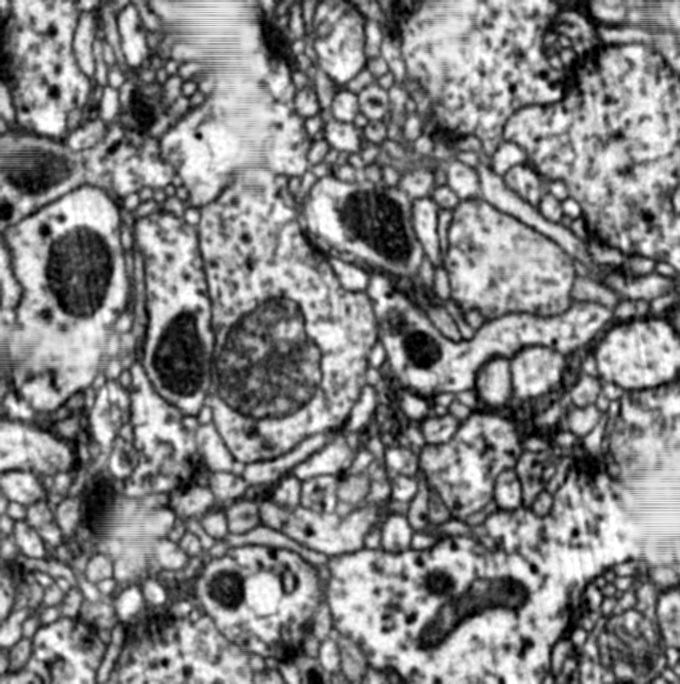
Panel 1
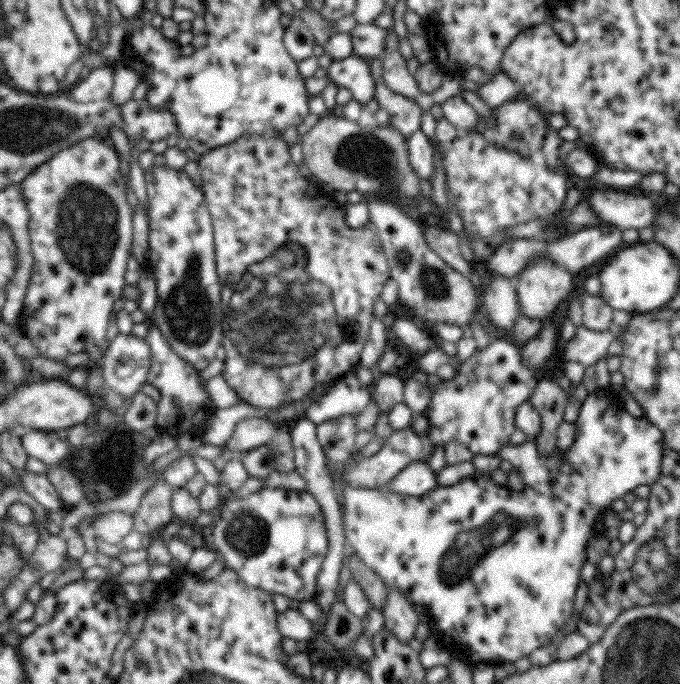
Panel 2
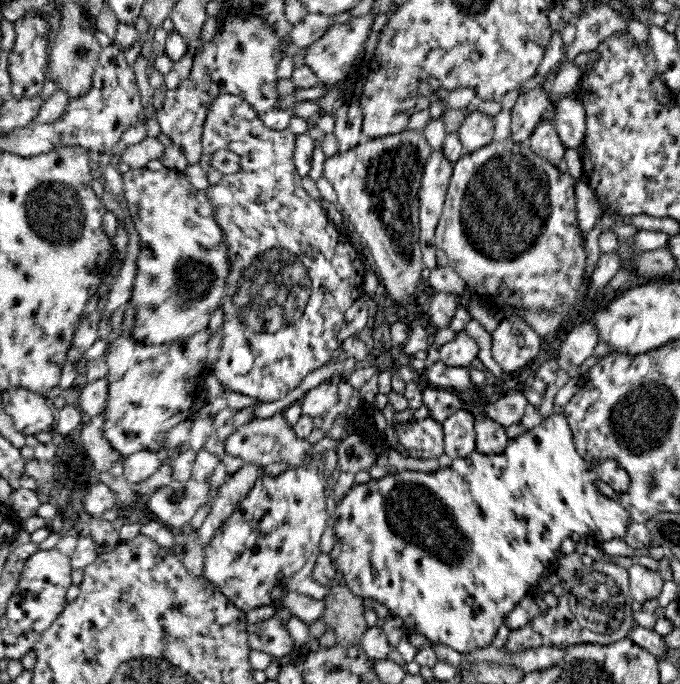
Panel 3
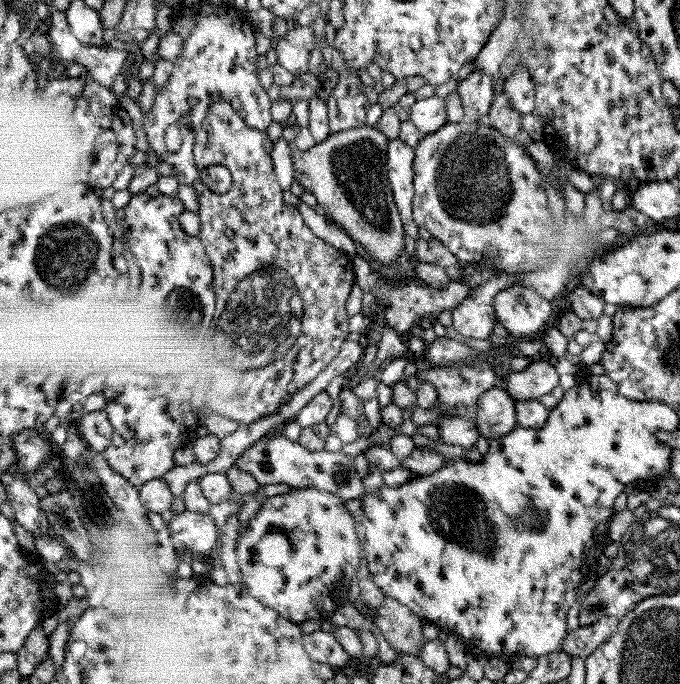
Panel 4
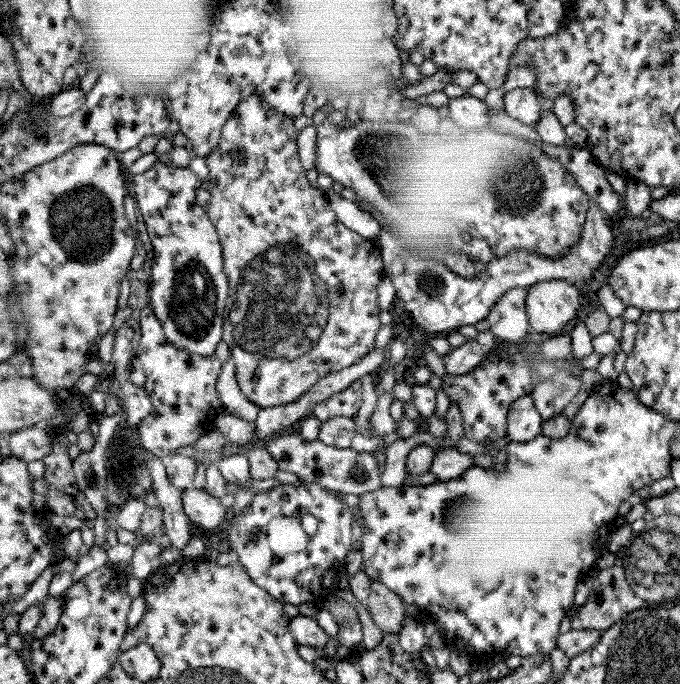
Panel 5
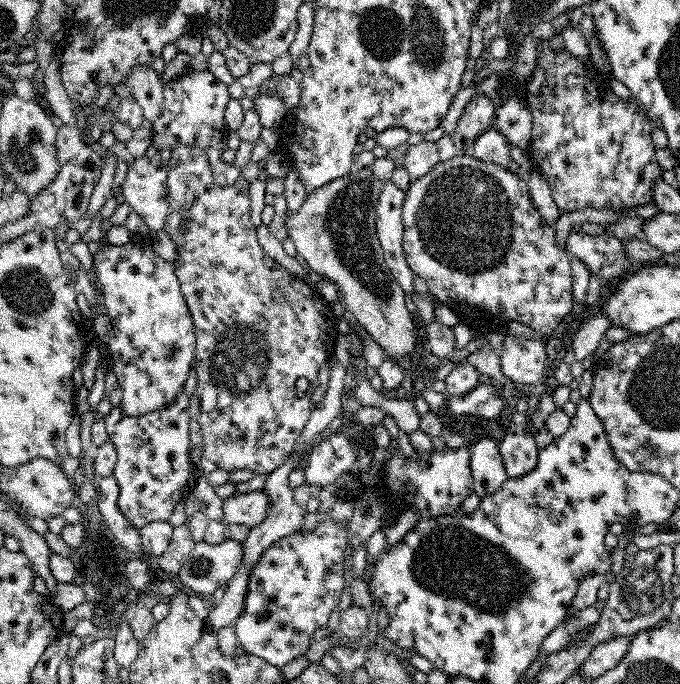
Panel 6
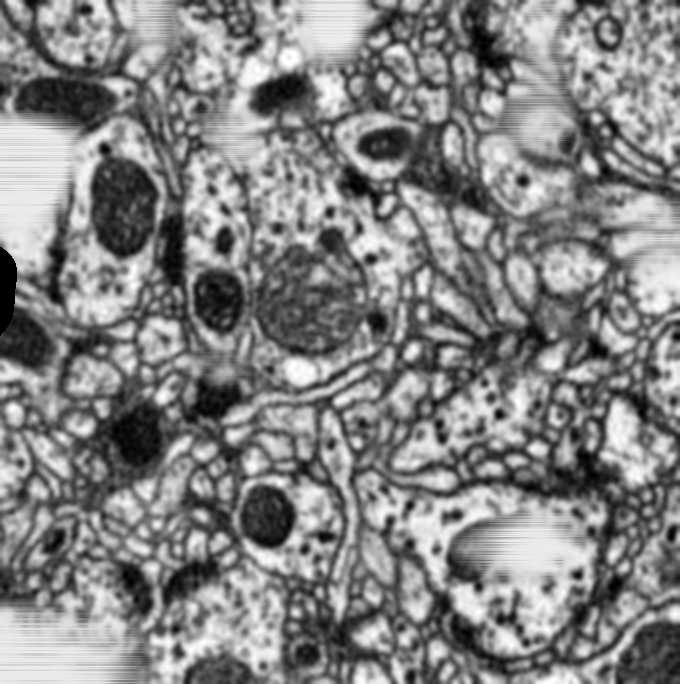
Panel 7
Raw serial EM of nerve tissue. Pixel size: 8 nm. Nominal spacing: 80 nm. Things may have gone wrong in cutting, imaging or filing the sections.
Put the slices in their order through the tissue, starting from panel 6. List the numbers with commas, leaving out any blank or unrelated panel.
6, 3, 4, 5, 1, 2, 7

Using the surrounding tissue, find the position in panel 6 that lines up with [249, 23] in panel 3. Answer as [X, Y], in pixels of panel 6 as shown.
[195, 71]

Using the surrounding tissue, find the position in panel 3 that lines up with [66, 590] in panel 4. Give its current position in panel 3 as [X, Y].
[22, 533]

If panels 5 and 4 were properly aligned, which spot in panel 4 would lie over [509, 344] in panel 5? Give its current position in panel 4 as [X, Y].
[476, 339]

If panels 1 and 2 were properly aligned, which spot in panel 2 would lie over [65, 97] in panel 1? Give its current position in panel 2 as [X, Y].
[61, 53]

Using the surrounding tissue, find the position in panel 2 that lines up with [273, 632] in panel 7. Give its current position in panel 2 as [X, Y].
[258, 648]

